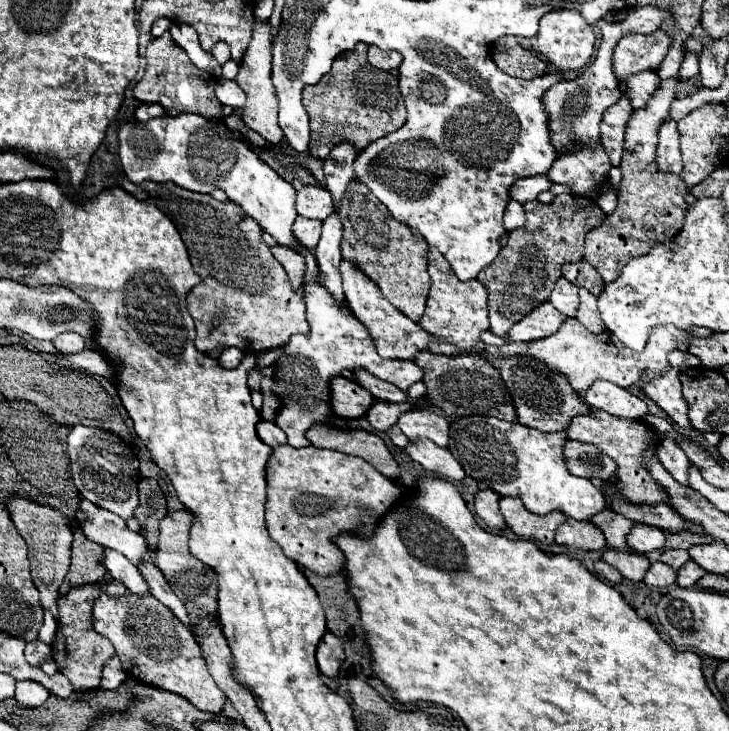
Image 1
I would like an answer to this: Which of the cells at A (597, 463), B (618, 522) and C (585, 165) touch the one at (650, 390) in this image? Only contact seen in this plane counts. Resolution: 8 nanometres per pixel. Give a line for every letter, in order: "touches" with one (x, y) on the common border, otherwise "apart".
A: apart
B: apart
C: apart

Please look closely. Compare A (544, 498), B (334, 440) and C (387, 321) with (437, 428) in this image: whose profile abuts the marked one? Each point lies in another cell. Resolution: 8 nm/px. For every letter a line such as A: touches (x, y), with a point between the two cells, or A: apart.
A: touches (448, 434)
B: apart
C: apart

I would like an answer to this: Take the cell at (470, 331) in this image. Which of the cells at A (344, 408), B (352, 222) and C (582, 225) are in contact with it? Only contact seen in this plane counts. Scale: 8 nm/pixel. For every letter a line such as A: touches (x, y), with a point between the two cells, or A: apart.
A: apart
B: touches (429, 287)
C: touches (487, 301)

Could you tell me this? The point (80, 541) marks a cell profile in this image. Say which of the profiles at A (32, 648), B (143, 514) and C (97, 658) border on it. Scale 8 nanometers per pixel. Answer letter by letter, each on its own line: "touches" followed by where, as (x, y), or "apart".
A: apart
B: apart
C: touches (93, 582)

